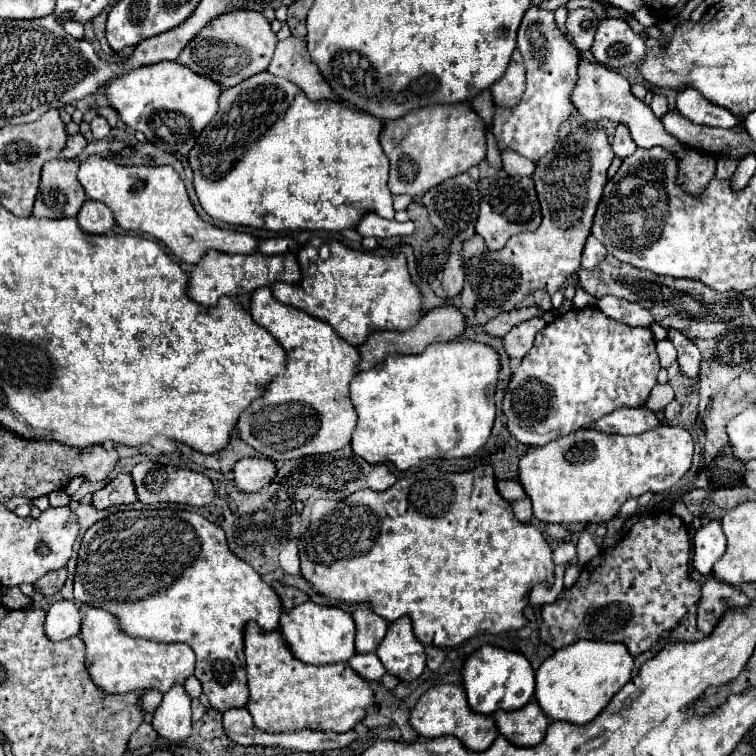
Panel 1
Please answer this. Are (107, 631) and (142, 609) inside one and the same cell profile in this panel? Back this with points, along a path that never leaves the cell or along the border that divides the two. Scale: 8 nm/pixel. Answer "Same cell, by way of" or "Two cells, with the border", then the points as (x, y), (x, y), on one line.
Two cells, with the border (89, 607), (103, 609), (111, 613), (112, 617), (116, 618), (120, 631), (123, 631), (126, 635), (155, 639), (164, 643), (180, 642), (185, 644)

